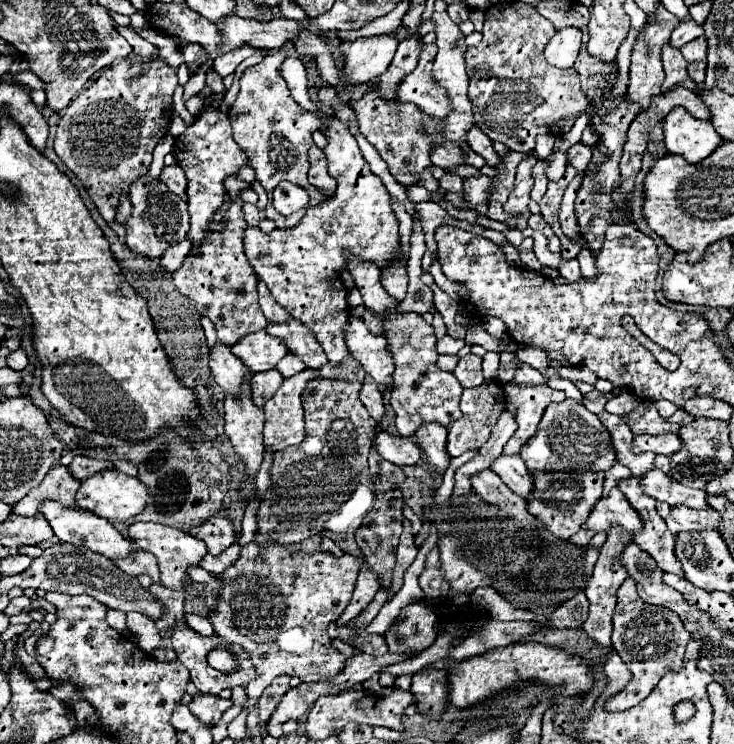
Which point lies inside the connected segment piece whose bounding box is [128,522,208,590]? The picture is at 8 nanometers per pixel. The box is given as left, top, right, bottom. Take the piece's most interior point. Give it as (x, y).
(175, 550)

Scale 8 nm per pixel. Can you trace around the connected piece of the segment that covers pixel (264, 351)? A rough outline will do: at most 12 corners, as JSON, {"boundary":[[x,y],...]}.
{"boundary":[[256,332],[232,346],[252,370],[264,372],[288,354],[286,344]]}

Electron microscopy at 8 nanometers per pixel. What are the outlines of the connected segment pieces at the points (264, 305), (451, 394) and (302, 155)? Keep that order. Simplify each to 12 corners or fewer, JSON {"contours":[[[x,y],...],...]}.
{"contours":[[[258,280],[260,308],[270,322],[284,322],[290,314]],[[420,314],[384,322],[400,436],[462,416],[462,386],[436,366]],[[270,52],[240,78],[228,116],[268,196],[310,186],[320,120],[296,104]]]}

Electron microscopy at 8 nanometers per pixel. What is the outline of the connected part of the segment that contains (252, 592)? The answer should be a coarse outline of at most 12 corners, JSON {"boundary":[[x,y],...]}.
{"boundary":[[250,542],[218,576],[208,620],[258,668],[276,676],[334,678],[328,624],[360,562]]}

